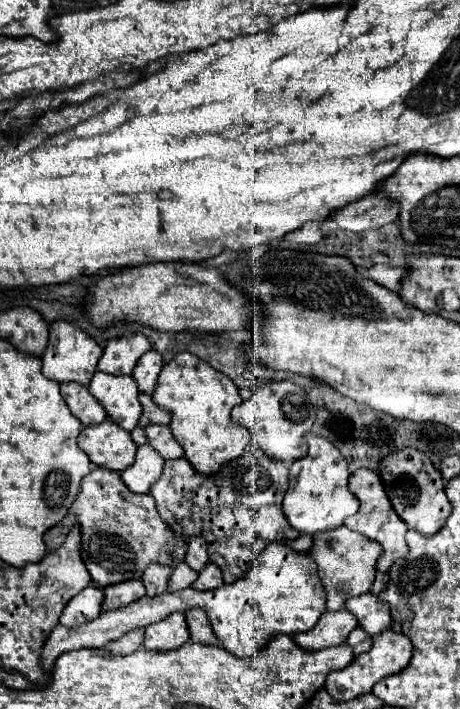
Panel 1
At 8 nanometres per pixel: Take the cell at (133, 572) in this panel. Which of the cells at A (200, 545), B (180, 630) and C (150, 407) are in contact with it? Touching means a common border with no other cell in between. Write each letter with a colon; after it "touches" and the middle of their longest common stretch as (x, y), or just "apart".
A: touches (186, 548)
B: apart
C: apart

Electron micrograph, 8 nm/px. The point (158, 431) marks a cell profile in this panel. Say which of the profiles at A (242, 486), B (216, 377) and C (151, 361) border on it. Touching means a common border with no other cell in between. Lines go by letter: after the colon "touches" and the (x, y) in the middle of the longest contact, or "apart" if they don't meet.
A: touches (175, 458)
B: touches (177, 439)
C: apart

